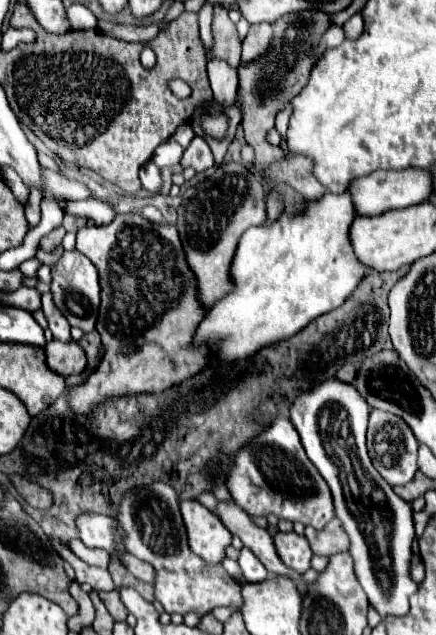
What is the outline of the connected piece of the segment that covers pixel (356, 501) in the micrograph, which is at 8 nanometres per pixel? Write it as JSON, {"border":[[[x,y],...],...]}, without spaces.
{"border":[[[338,378],[316,384],[312,390],[300,394],[290,406],[290,420],[300,434],[302,446],[328,482],[336,506],[336,518],[342,520],[350,536],[350,554],[354,558],[354,572],[362,584],[370,604],[382,618],[388,614],[406,614],[408,598],[418,590],[410,580],[408,566],[412,558],[414,520],[412,508],[376,474],[366,450],[366,424],[370,406],[352,384]]]}

